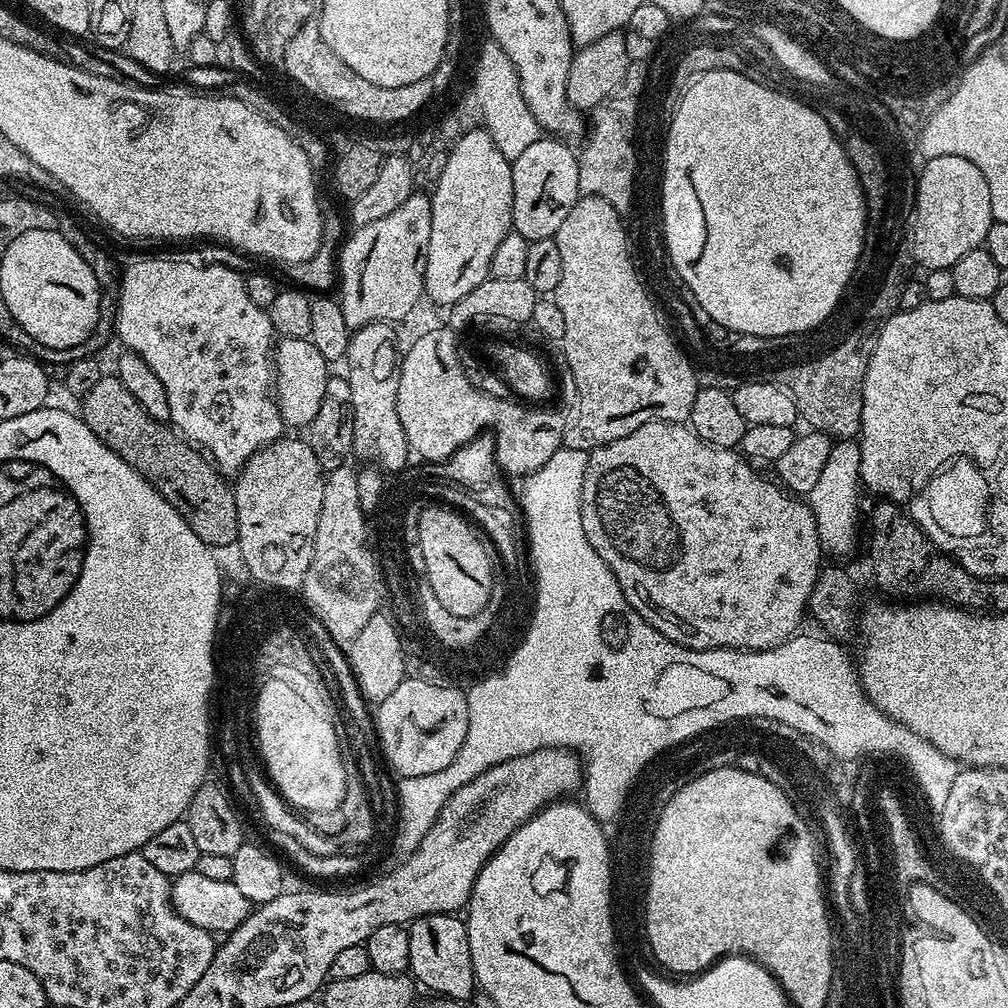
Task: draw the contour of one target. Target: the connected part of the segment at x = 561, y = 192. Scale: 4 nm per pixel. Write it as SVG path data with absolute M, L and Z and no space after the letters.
M541 138L511 161L514 182L512 227L529 242L555 237L558 226L566 222L566 214L570 214L582 195L578 186L577 153L564 144L567 143L560 138Z

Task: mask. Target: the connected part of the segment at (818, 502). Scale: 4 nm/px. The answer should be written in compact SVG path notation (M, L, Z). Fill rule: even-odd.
M840 438L833 443L830 450L830 458L826 458L826 467L822 469L822 475L814 485L814 490L806 493L808 509L814 514L814 522L818 526L818 538L820 547L825 553L832 556L848 556L856 548L856 523L860 520L860 446L855 439Z

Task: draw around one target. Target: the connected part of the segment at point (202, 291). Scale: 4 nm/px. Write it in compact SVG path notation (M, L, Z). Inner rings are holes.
M148 256L145 260L136 260L119 277L120 301L116 304L116 316L128 324L116 328L116 336L128 347L134 356L141 356L149 372L158 374L162 386L166 386L166 402L170 402L170 424L185 440L203 450L213 464L224 473L225 477L237 475L245 462L260 448L274 443L285 435L286 425L280 416L280 405L272 395L274 392L274 333L272 323L265 309L254 306L250 294L246 294L244 276L224 264L195 264L192 260L167 260L164 256Z

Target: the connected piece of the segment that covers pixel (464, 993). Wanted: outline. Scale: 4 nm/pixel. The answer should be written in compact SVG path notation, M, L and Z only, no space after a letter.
M443 912L430 914L407 925L410 938L410 966L408 972L421 989L429 988L437 997L471 1001L477 991L474 962L470 958L468 925L459 915Z

